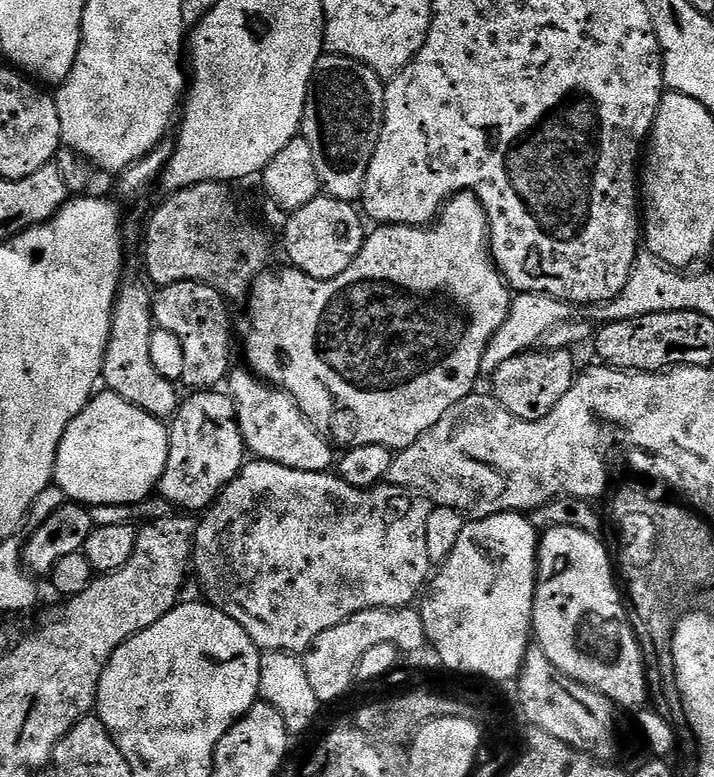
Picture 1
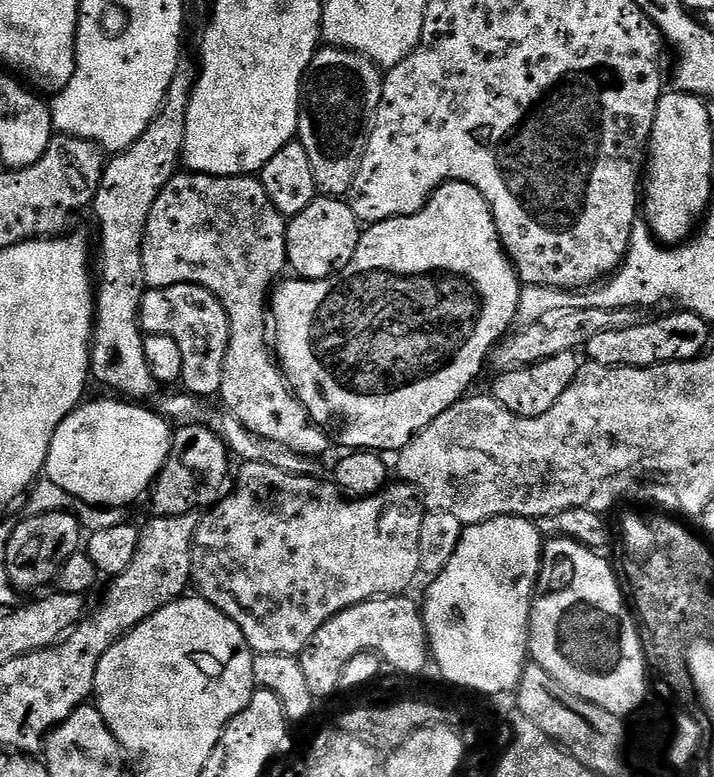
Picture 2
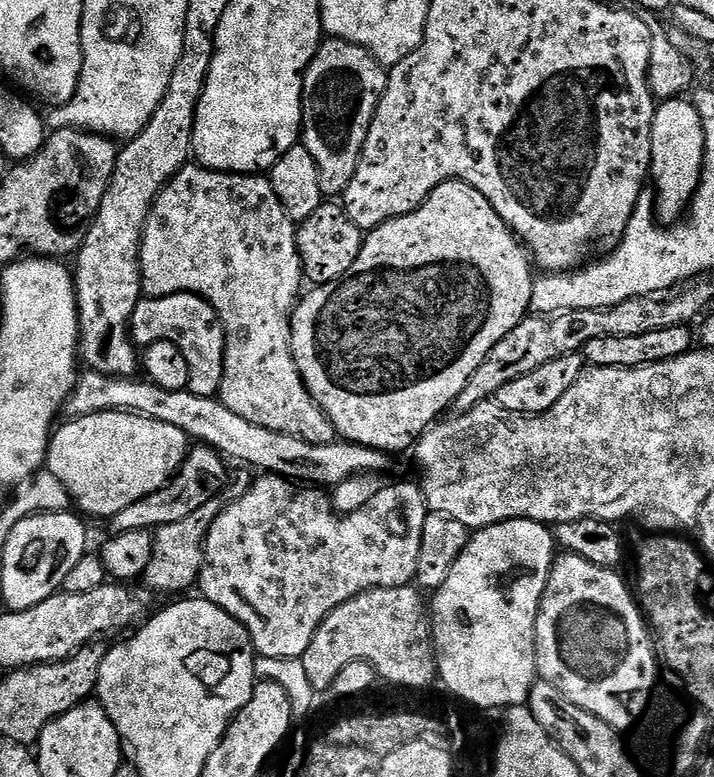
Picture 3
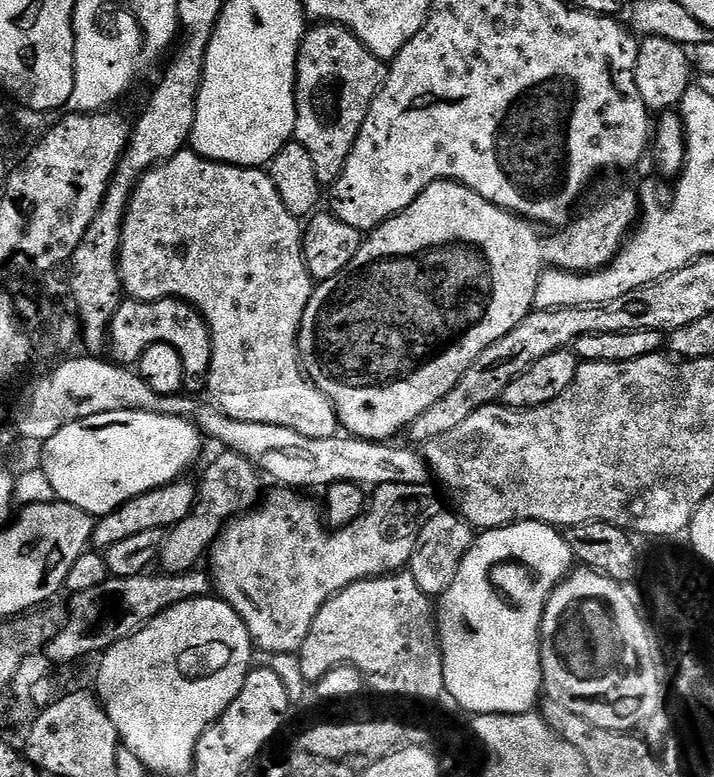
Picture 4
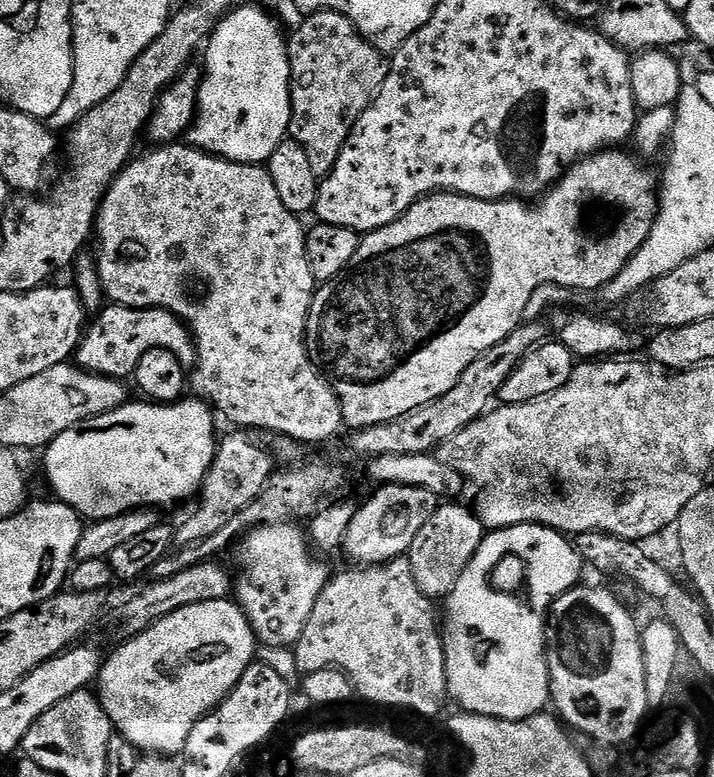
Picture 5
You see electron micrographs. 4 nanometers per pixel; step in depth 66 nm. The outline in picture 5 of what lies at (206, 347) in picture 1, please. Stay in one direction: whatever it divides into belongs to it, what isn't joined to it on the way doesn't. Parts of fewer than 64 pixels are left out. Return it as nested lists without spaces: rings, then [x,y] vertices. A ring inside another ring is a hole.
[[[112,304],[93,320],[96,321],[93,324],[91,321],[74,357],[75,363],[87,372],[97,372],[100,376],[113,376],[116,379],[131,377],[138,362],[142,362],[142,354],[151,348],[170,350],[186,370],[195,365],[196,342],[192,339],[188,325],[164,308],[128,308],[125,304]]]

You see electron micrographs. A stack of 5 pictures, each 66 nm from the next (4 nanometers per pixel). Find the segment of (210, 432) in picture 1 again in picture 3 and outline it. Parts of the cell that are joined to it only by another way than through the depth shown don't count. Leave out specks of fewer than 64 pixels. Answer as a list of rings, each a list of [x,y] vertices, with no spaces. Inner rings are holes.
[[[207,446],[197,449],[197,452],[196,449],[189,451],[184,463],[176,469],[172,479],[163,488],[151,492],[149,496],[144,496],[138,502],[126,506],[126,510],[122,510],[117,516],[111,517],[111,531],[129,532],[143,528],[155,530],[162,526],[170,526],[170,522],[182,522],[182,518],[190,518],[194,510],[206,506],[206,502],[213,500],[212,483],[223,474],[225,461]]]

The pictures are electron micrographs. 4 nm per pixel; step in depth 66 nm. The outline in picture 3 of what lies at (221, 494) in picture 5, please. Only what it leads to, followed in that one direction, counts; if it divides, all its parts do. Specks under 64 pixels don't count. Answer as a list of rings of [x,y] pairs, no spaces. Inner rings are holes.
[[[213,498],[210,502],[206,502],[206,506],[194,510],[190,518],[182,518],[182,522],[170,522],[170,526],[155,529],[152,538],[152,553],[142,575],[143,583],[153,593],[180,592],[176,594],[184,594],[187,593],[184,591],[191,584],[193,587],[199,581],[204,539],[214,518],[218,518],[221,507],[221,501]]]

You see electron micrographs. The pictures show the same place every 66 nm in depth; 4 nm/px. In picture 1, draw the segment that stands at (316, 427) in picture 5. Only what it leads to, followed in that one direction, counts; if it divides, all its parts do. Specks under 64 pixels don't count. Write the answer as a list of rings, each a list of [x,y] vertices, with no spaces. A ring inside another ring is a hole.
[[[215,180],[214,182],[202,182],[195,184],[189,188],[182,188],[179,192],[171,193],[167,197],[165,204],[160,204],[156,208],[156,213],[148,220],[148,233],[144,236],[144,268],[148,271],[147,279],[153,285],[163,286],[165,284],[173,284],[174,282],[182,282],[183,280],[200,280],[203,284],[208,284],[211,288],[217,288],[223,296],[229,301],[243,301],[248,293],[252,291],[252,282],[269,267],[268,259],[272,256],[272,240],[268,237],[268,232],[264,228],[259,228],[246,213],[240,209],[240,204],[236,201],[236,196],[231,192],[227,183]],[[244,366],[229,371],[226,391],[236,407],[236,421],[245,449],[255,459],[273,460],[276,464],[303,472],[326,472],[333,467],[333,445],[312,425],[310,418],[302,414],[298,402],[294,402],[289,392],[272,387]]]

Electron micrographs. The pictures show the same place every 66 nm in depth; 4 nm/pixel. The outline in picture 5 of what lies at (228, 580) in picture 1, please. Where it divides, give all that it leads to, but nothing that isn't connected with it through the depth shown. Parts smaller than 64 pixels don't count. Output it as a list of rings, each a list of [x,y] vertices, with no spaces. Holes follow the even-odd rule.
[[[385,484],[375,490],[377,492],[364,505],[357,507],[354,522],[350,522],[350,530],[346,530],[342,552],[356,566],[384,564],[387,560],[407,557],[414,538],[418,538],[418,530],[426,526],[442,503],[441,497],[422,486]],[[296,522],[263,524],[247,533],[239,541],[239,548],[240,576],[238,572],[238,579],[234,584],[234,600],[250,622],[252,633],[261,645],[269,644],[275,648],[295,645],[302,630],[306,630],[306,622],[310,618],[310,610],[314,610],[314,602],[318,602],[330,579],[330,571],[328,572],[327,566],[320,561],[323,559],[314,551],[307,531]]]

